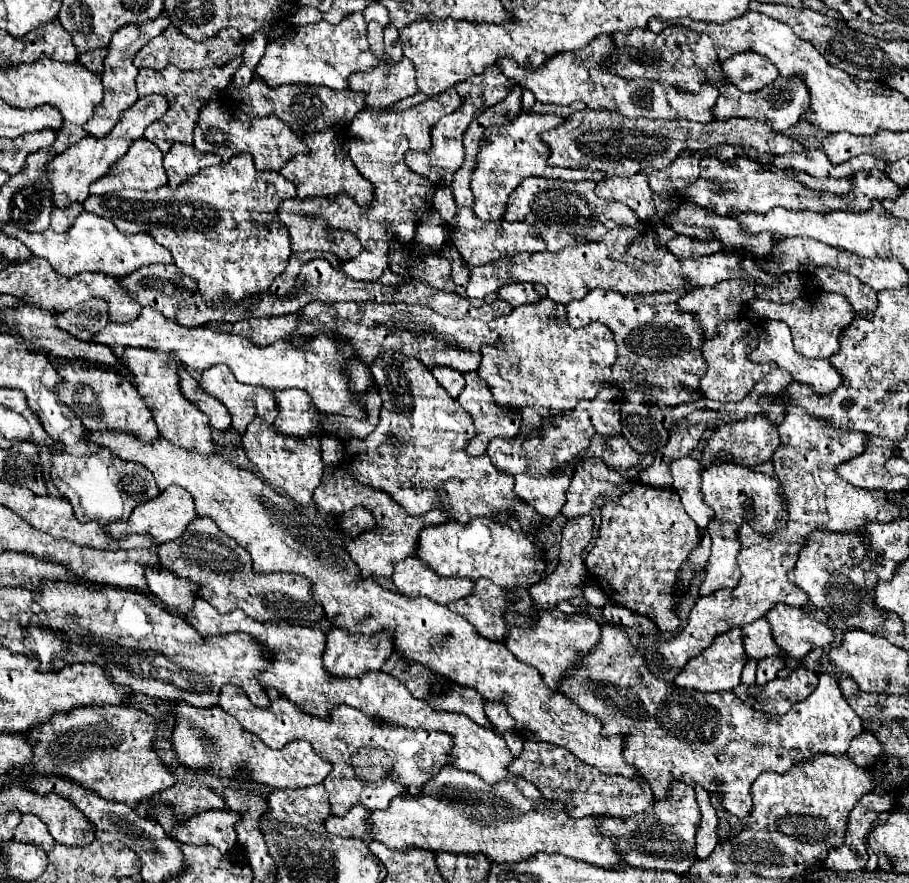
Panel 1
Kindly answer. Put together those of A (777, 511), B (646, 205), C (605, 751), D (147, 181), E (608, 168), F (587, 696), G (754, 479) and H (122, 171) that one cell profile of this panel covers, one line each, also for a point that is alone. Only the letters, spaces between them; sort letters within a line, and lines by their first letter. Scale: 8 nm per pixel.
A G
B
C
D H
E
F

